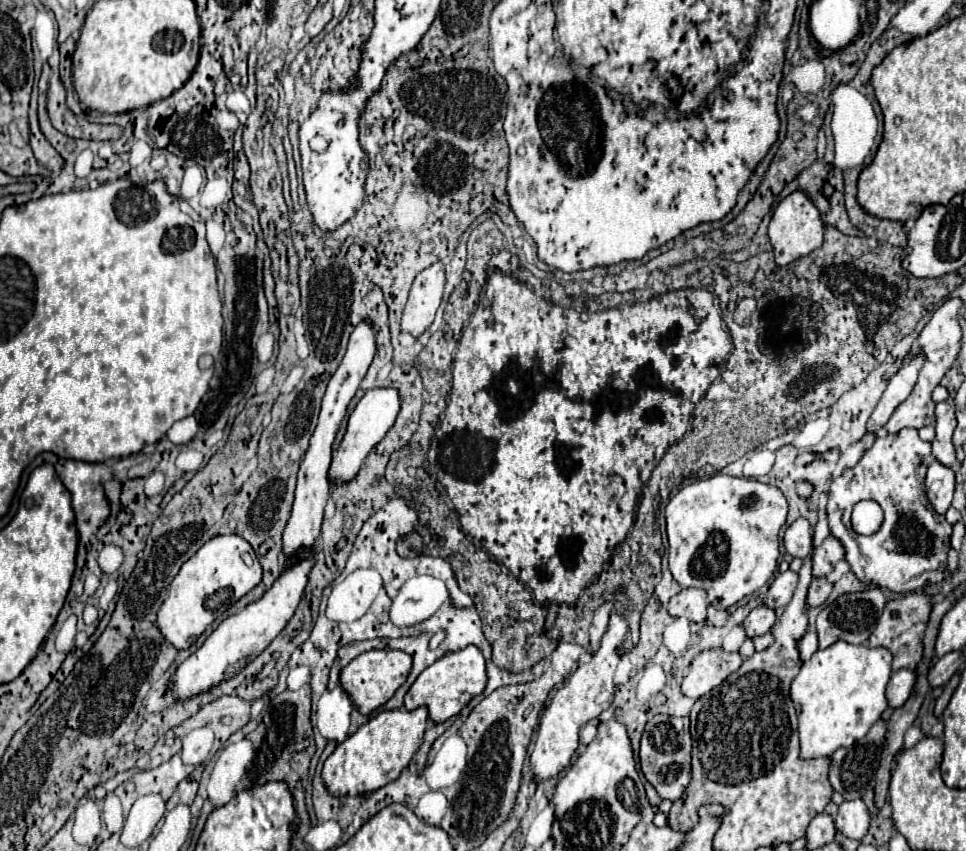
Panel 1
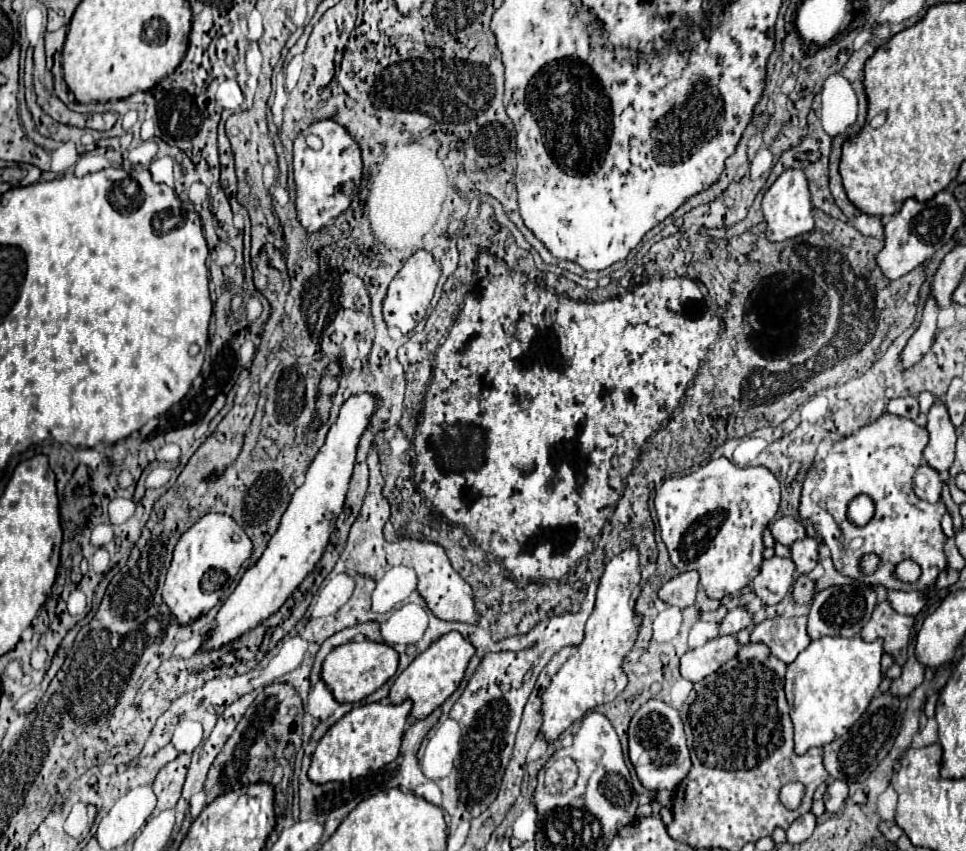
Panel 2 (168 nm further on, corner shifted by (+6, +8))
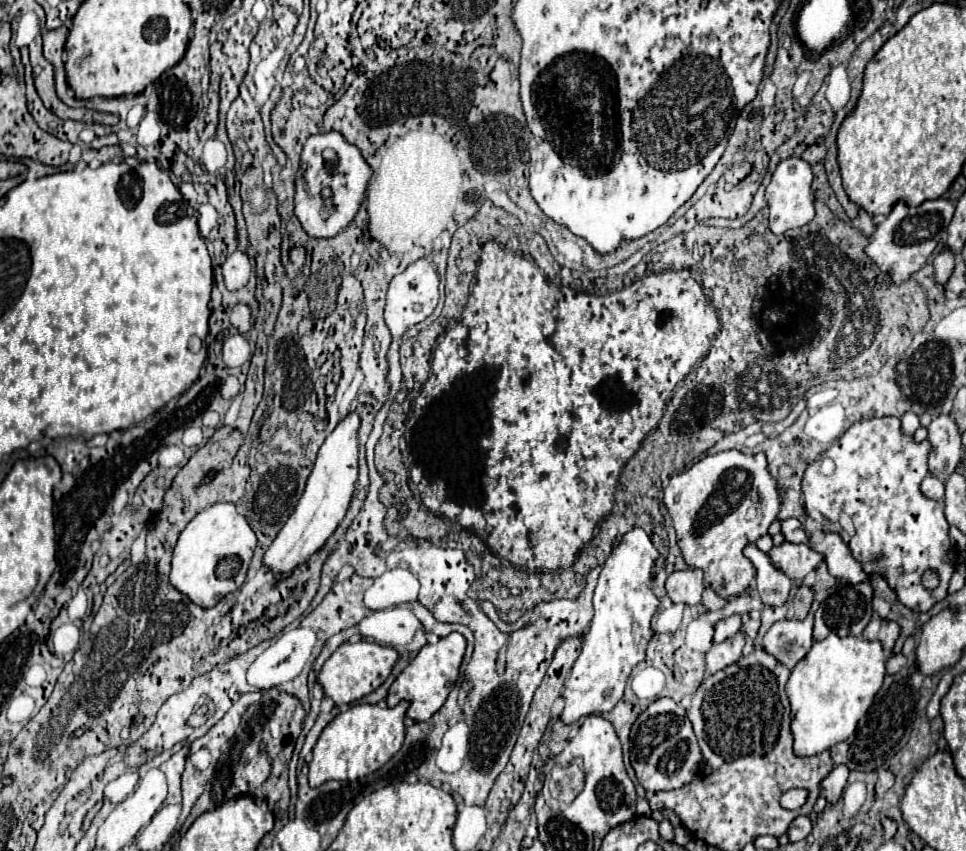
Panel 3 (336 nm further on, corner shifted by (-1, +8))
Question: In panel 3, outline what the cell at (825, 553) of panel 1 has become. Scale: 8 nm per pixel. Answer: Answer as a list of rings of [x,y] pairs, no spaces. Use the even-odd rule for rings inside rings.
[[[781,543],[769,553],[771,561],[791,579],[803,579],[807,573],[815,571],[823,561],[823,555],[817,553],[809,543]]]

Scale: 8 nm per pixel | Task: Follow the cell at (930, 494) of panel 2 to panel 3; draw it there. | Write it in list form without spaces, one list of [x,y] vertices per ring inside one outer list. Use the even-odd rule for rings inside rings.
[[[927,475],[927,477],[923,479],[923,483],[921,483],[921,491],[923,491],[923,495],[929,497],[929,499],[943,499],[943,495],[945,495],[945,485],[943,485],[941,479],[937,479],[937,477],[933,477],[933,475]]]

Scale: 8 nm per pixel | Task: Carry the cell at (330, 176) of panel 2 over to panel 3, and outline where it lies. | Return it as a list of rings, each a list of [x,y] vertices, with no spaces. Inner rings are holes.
[[[329,131],[329,133],[319,133],[319,135],[311,135],[305,145],[303,145],[303,153],[301,153],[301,171],[297,173],[295,185],[297,185],[297,193],[295,193],[295,215],[301,221],[303,229],[311,235],[311,237],[335,237],[341,229],[345,229],[361,201],[363,201],[363,193],[367,189],[371,177],[371,167],[367,165],[367,161],[363,159],[361,151],[351,145],[341,133],[337,131]],[[323,149],[333,149],[335,151],[335,159],[333,161],[325,161],[323,159]],[[331,189],[331,203],[327,205],[323,199],[323,191]]]

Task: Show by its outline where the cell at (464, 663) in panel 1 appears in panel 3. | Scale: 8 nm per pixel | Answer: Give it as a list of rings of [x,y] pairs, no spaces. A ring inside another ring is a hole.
[[[451,633],[443,639],[439,639],[439,643],[435,643],[435,645],[425,645],[391,685],[389,695],[387,695],[387,705],[395,707],[399,701],[405,699],[411,703],[411,707],[407,709],[407,717],[411,717],[413,721],[431,719],[443,707],[453,685],[459,679],[459,669],[463,663],[465,647],[467,647],[467,641],[461,633]]]

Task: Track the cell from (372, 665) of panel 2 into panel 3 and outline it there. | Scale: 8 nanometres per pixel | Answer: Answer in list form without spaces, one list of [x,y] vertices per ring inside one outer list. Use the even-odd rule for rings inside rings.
[[[359,641],[359,643],[343,643],[321,667],[317,679],[325,691],[327,697],[335,701],[335,705],[345,705],[353,701],[361,701],[365,695],[375,691],[389,675],[393,665],[397,663],[399,653],[393,647],[377,645],[371,641]]]

